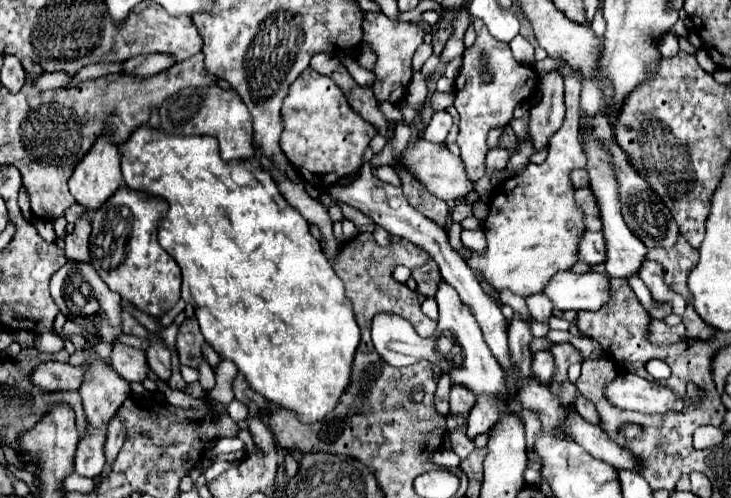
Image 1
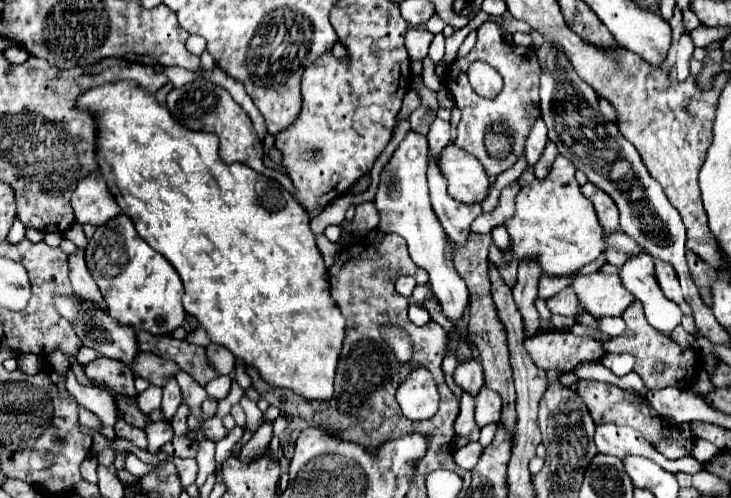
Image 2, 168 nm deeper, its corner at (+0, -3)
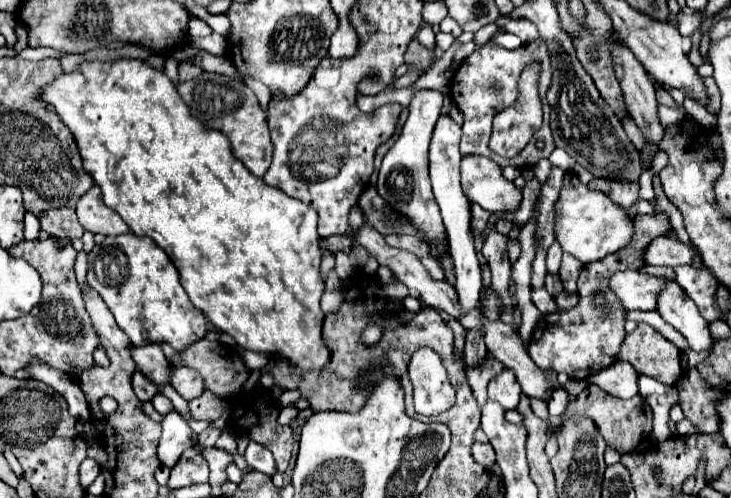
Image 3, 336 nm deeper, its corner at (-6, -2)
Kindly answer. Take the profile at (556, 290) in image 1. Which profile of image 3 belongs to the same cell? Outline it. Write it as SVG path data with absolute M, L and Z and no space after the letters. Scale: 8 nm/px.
M616 272L610 278L612 292L622 300L626 310L656 310L658 294L664 290L664 278L644 272Z

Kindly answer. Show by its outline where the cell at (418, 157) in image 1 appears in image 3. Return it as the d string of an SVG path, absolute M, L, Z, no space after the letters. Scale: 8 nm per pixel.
M464 156L462 158L462 190L468 196L470 202L482 206L484 210L496 214L496 212L514 212L520 208L522 202L522 190L514 186L514 182L506 180L502 176L502 168L484 156Z

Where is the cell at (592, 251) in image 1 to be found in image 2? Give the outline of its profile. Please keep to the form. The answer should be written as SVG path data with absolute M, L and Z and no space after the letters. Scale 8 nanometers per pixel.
M614 231L610 235L604 237L606 241L606 249L604 249L604 255L606 255L606 263L612 263L616 267L622 265L622 259L626 259L626 255L634 255L634 251L642 251L638 247L638 243L634 243L626 233L622 231Z

